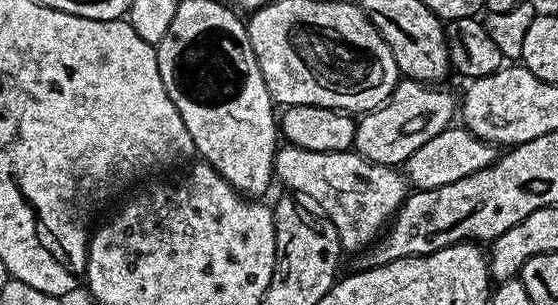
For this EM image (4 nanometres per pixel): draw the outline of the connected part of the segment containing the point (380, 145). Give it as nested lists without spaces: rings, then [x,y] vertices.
[[[409,80],[399,81],[390,99],[374,110],[367,110],[357,119],[358,127],[352,147],[353,153],[381,166],[401,167],[432,136],[440,136],[455,121],[456,98],[437,85]]]

